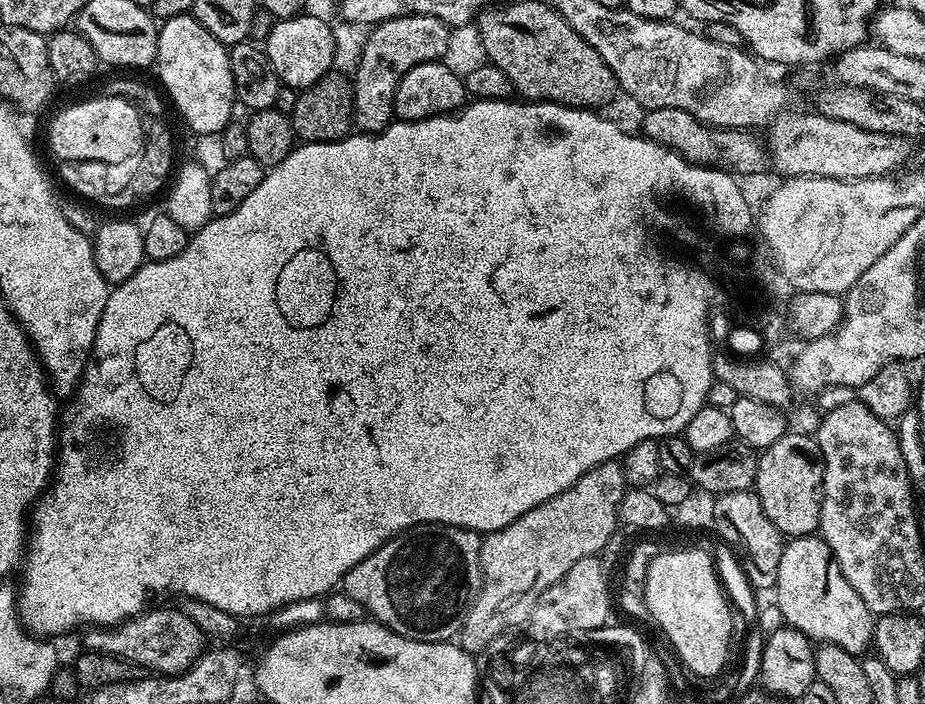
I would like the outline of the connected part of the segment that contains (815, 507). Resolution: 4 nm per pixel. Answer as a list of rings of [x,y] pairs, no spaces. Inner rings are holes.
[[[789,431],[774,446],[763,449],[756,462],[756,497],[762,502],[762,510],[766,510],[766,518],[778,526],[785,538],[811,536],[820,526],[820,500],[824,497],[824,462],[820,458],[818,445],[811,435]]]

